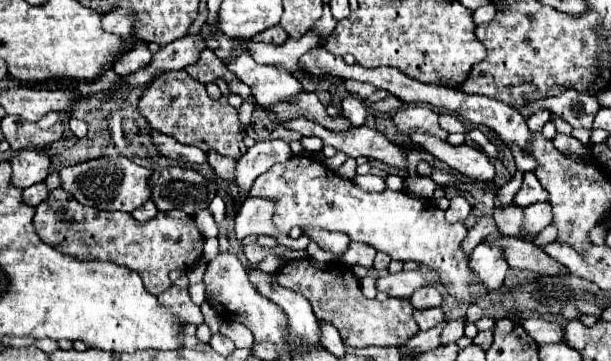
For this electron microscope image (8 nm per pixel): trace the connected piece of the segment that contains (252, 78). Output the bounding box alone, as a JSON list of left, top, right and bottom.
[226,52,302,108]

